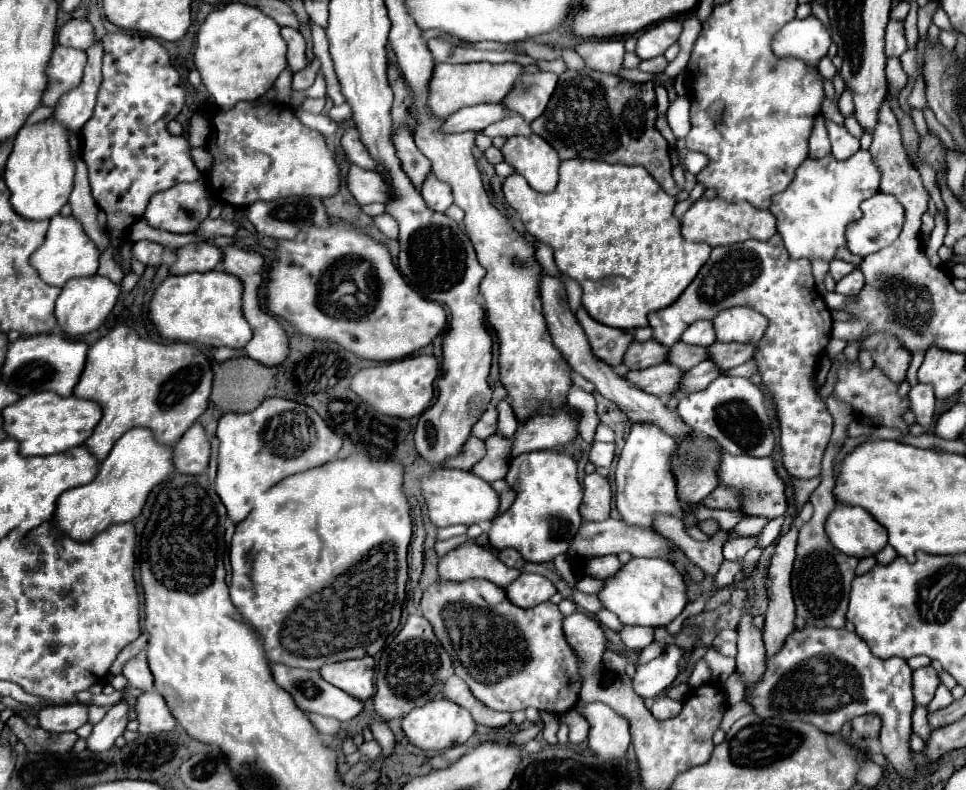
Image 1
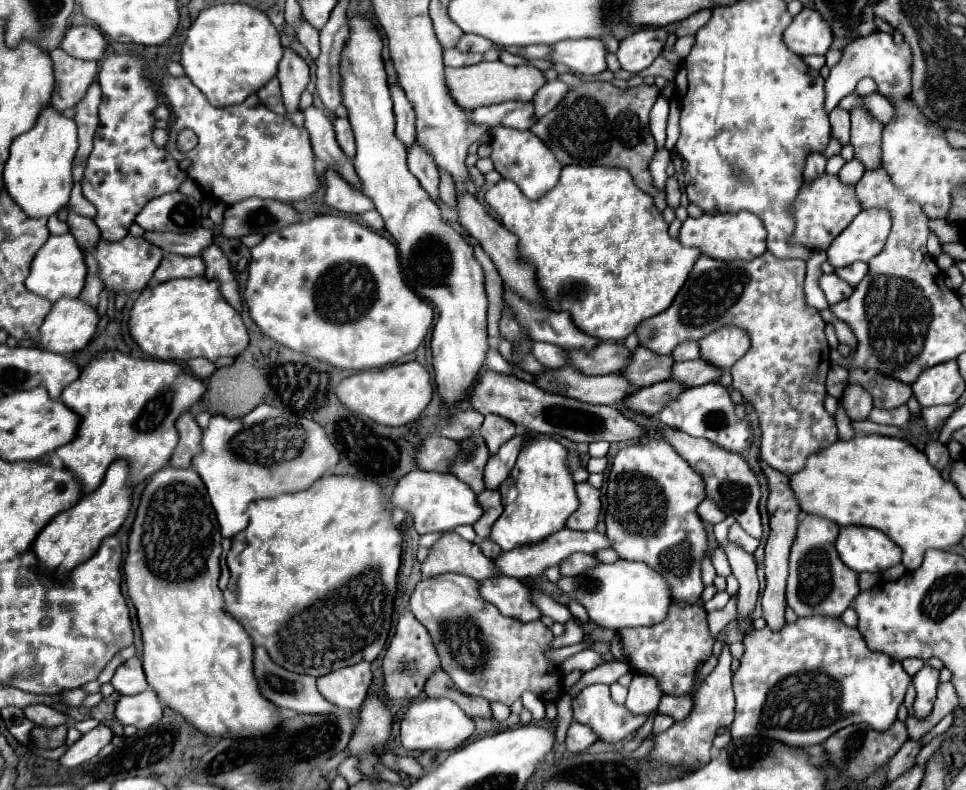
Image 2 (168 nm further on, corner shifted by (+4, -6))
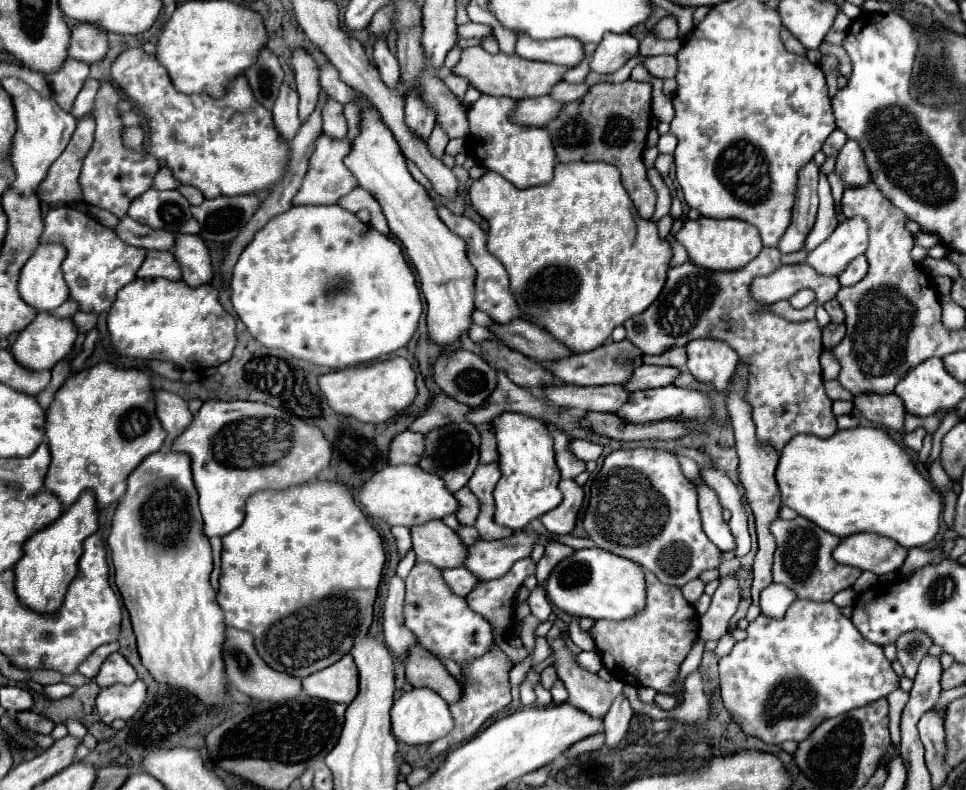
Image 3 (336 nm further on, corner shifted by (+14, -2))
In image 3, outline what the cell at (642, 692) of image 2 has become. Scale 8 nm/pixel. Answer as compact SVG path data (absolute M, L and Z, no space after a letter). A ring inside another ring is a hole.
M620 694L614 700L614 704L610 706L608 714L604 716L604 734L606 734L608 748L616 748L624 740L628 726L630 726L630 720L632 720L630 702L624 694Z

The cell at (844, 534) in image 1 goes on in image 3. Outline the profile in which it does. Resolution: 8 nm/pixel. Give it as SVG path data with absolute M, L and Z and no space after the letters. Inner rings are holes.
M852 534L832 554L840 564L870 570L876 576L892 574L902 568L908 550L894 540L874 534Z

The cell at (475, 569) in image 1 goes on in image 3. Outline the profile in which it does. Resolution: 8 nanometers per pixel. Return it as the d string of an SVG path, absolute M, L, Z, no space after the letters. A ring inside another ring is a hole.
M430 520L428 524L412 526L410 532L416 562L430 562L440 570L456 568L464 562L466 546L442 520Z

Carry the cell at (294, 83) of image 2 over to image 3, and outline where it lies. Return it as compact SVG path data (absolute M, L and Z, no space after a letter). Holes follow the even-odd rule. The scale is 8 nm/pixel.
M288 84L280 86L280 94L276 98L272 114L274 114L274 126L280 138L284 142L290 142L296 136L302 122L298 118L298 94Z

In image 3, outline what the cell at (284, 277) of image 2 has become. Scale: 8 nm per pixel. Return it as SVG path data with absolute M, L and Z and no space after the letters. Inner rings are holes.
M328 204L328 206L292 206L288 212L274 216L262 230L256 232L256 236L252 238L252 242L244 248L244 252L240 254L236 266L234 266L234 274L232 274L232 304L236 314L240 316L240 320L244 322L244 326L248 328L248 332L264 346L268 348L280 348L286 350L290 356L296 356L300 360L306 360L310 364L316 366L324 366L324 368L332 368L332 370L340 370L340 368L348 368L348 366L356 366L362 362L370 362L378 356L386 356L396 352L398 348L406 346L410 342L410 338L414 336L416 328L418 328L418 318L422 314L422 300L420 300L420 290L416 286L416 278L414 272L410 268L410 264L406 262L402 248L398 242L394 242L392 238L372 230L372 228L364 228L368 224L362 224L356 214L344 210L338 204Z

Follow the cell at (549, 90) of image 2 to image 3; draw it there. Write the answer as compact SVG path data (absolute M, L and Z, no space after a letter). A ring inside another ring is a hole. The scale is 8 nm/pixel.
M562 82L562 84L556 84L552 88L552 98L554 100L560 100L560 102L572 102L572 100L580 100L580 96L584 96L586 92L590 90L588 84L568 84L568 82Z

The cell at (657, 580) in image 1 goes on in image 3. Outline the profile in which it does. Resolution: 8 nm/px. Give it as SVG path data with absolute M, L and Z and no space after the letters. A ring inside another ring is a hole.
M576 550L572 556L556 564L554 572L548 576L546 594L554 606L570 616L586 616L594 620L624 620L646 606L644 570L608 550Z

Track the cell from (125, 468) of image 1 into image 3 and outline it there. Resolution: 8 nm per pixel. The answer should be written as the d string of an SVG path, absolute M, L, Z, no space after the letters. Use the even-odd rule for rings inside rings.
M84 492L72 506L68 506L62 516L34 534L24 546L24 558L14 566L16 582L14 590L20 604L28 606L36 614L56 614L64 602L70 582L78 574L78 560L82 556L84 540L98 530L98 508L92 492Z

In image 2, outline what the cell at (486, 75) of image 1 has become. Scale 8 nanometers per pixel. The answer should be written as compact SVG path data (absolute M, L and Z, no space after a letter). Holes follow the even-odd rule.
M480 62L474 66L464 66L464 68L446 68L446 86L448 92L462 110L472 112L474 108L488 106L488 104L500 104L506 100L518 100L518 102L530 102L536 90L544 84L544 74L526 64L526 66L506 66L504 62Z

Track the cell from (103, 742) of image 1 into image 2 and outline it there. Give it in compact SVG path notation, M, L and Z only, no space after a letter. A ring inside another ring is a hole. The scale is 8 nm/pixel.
M98 724L94 730L82 734L82 738L68 748L68 752L60 758L60 764L66 768L74 768L92 760L106 744L110 744L112 736L114 734L106 724Z

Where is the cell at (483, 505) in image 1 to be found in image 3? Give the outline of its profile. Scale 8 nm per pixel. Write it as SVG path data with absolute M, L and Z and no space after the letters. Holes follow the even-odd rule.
M384 466L380 472L370 476L358 490L358 502L364 510L390 526L416 526L430 520L444 518L458 510L456 498L444 488L440 476L424 472L420 466Z

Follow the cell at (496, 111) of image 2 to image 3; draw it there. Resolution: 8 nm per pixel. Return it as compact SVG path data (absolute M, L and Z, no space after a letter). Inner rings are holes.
M550 94L540 98L526 98L518 102L512 120L526 126L544 126L548 120L552 120L552 116L556 116L556 112L560 112L562 106L564 102L552 100Z

